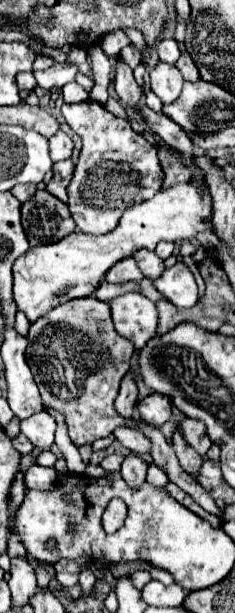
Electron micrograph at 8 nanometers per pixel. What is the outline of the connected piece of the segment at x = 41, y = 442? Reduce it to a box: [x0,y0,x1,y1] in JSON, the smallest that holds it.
[21,411,57,449]

